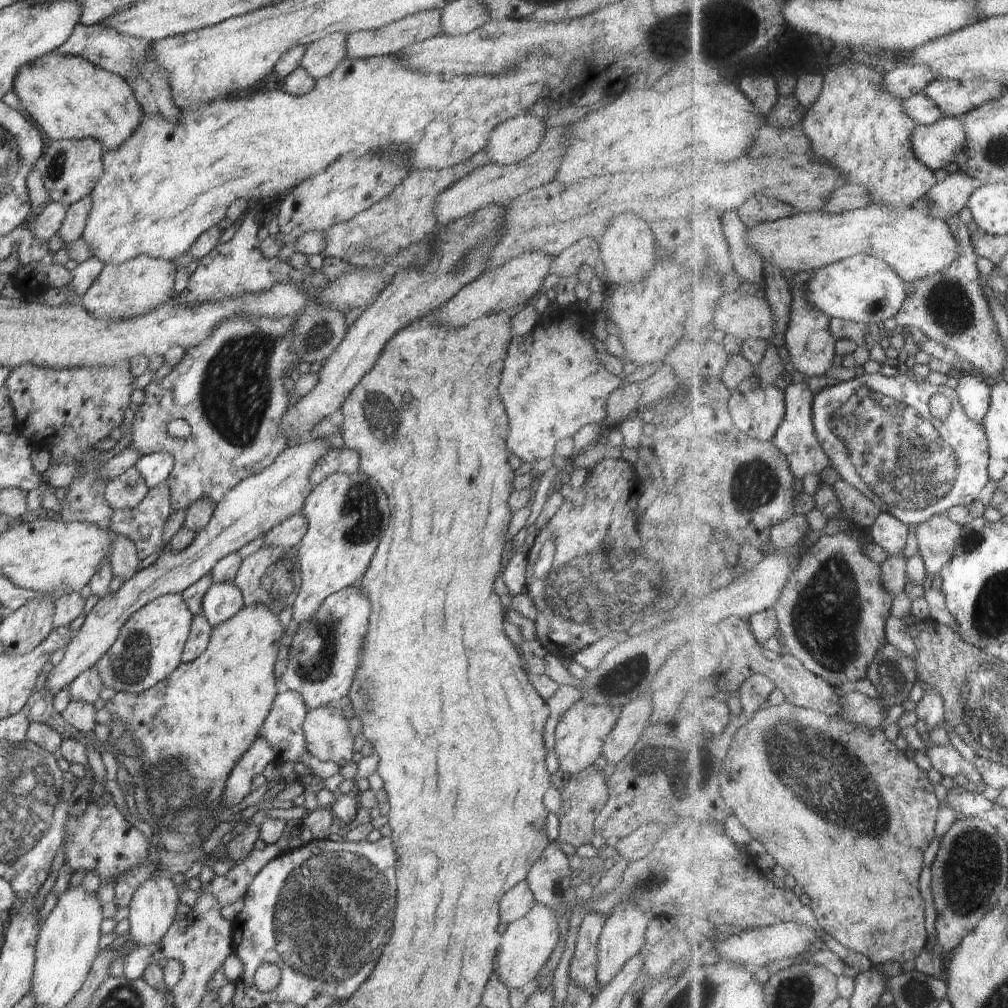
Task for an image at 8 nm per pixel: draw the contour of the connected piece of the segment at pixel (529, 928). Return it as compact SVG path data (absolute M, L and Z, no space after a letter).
M537 902L523 918L508 924L506 932L502 934L502 944L496 956L496 964L498 964L498 976L509 991L522 992L526 984L536 980L536 976L540 976L540 970L548 964L548 958L552 956L559 942L558 920L552 908Z

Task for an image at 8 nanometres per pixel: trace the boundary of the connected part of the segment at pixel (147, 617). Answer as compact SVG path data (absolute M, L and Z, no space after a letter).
M180 593L156 598L140 608L121 627L113 646L98 660L96 672L108 688L116 692L140 695L168 678L180 664L193 622Z

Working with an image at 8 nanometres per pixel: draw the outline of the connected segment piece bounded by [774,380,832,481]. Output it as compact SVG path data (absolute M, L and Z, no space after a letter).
M808 380L803 382L794 382L787 386L787 416L782 424L780 431L775 437L775 444L779 451L788 460L791 461L791 470L798 480L809 480L808 474L815 474L820 476L820 473L831 465L831 459L828 452L822 446L822 440L818 438L816 433L816 426L814 421L814 404L816 395L809 386Z

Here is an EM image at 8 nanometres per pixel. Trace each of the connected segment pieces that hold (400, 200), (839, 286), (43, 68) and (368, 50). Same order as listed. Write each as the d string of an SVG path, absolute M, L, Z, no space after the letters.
M486 151L478 152L468 162L464 162L448 169L441 170L416 170L412 171L402 184L394 188L394 192L376 202L368 210L360 212L348 222L333 225L324 231L324 250L320 252L323 258L342 260L355 267L380 268L388 258L394 254L419 244L420 240L430 235L432 230L438 228L436 218L432 214L432 206L436 196L447 190L472 170L489 164L490 158Z
M856 255L842 260L838 263L820 268L812 273L812 280L808 284L808 298L810 302L820 308L822 312L826 312L831 319L843 319L846 321L875 323L879 326L888 318L899 315L900 308L907 305L908 289L907 284L900 277L898 272L892 270L892 266L884 260L880 260L878 256Z
M44 54L36 58L30 64L20 67L16 72L15 88L20 100L20 109L28 112L28 118L40 129L44 130L46 136L54 141L60 140L98 140L104 151L120 148L142 124L142 108L136 98L136 92L120 77L112 72L103 70L94 64L90 64L78 56L62 56L60 54Z
M440 9L424 10L408 15L401 20L390 22L374 31L357 31L346 36L346 58L354 60L366 60L378 56L388 56L406 48L408 44L423 42L428 38L442 35L440 24Z

